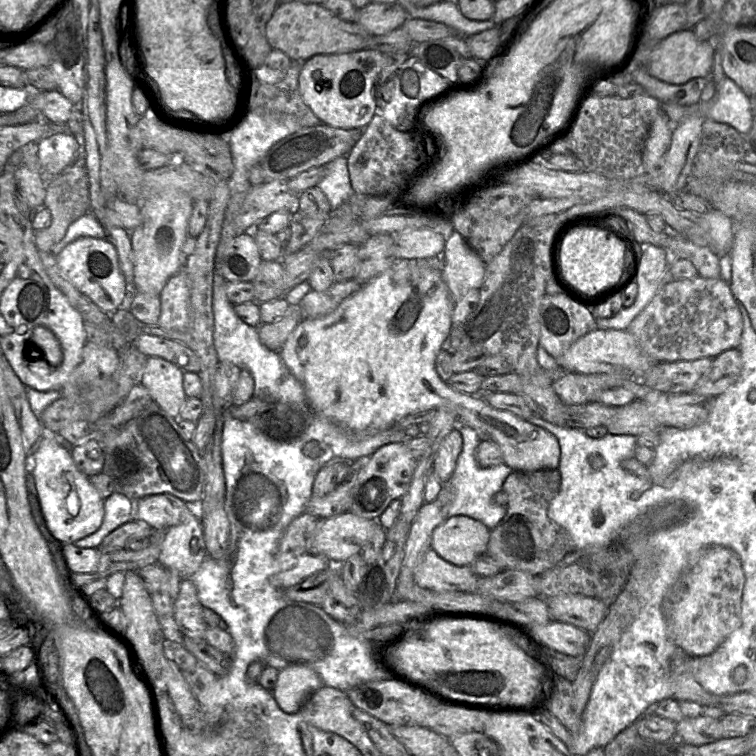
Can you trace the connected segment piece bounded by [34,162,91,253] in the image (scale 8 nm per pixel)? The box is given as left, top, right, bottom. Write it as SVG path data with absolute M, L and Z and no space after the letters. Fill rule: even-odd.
M73 162L62 173L48 181L43 207L51 213L51 224L46 229L34 231L34 242L40 252L51 253L54 246L62 240L69 226L78 218L91 212L90 186L86 167L79 168Z

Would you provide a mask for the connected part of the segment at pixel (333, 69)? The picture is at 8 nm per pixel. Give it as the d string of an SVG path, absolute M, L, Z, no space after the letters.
M371 49L314 55L305 61L299 75L301 96L321 123L363 130L378 113L374 85L382 65L383 53Z

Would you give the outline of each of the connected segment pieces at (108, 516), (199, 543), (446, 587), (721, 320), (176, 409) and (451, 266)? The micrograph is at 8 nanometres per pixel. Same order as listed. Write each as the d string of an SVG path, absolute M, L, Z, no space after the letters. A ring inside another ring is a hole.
M115 491L104 501L104 518L100 528L73 544L80 548L99 547L104 538L112 531L134 519L134 502L123 492Z
M196 512L188 520L164 532L158 564L165 569L175 570L183 579L191 578L205 560L206 553L204 529Z
M430 548L414 572L415 583L437 592L476 593L480 576L469 566L454 565Z
M697 275L667 282L633 319L627 331L635 337L652 362L690 361L714 358L725 350L738 348L742 335L742 317L728 282L721 277L703 278Z
M148 357L143 370L141 384L150 392L165 412L179 418L185 403L183 388L184 372L175 364L157 357Z
M457 231L447 236L442 256L442 278L454 302L459 301L472 289L480 289L485 278L486 264Z

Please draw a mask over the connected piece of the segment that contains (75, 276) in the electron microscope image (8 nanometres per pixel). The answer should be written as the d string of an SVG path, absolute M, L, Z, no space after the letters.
M80 237L56 256L62 274L93 304L106 313L119 308L127 293L116 248L107 238Z

